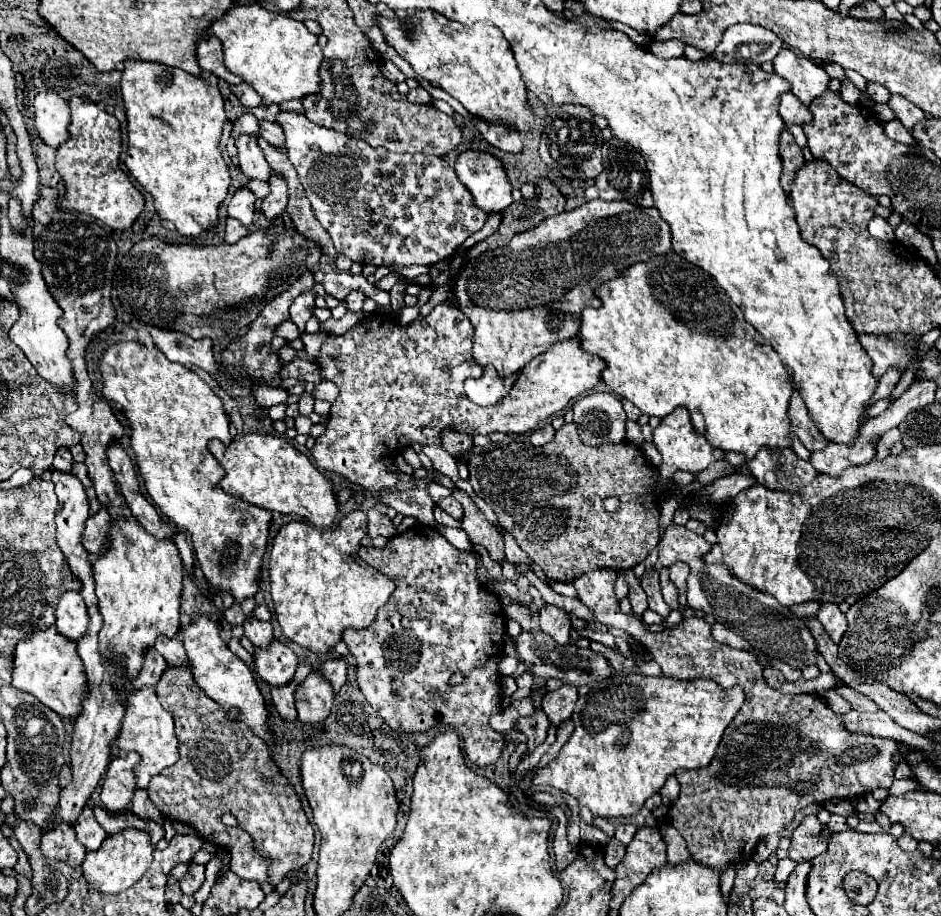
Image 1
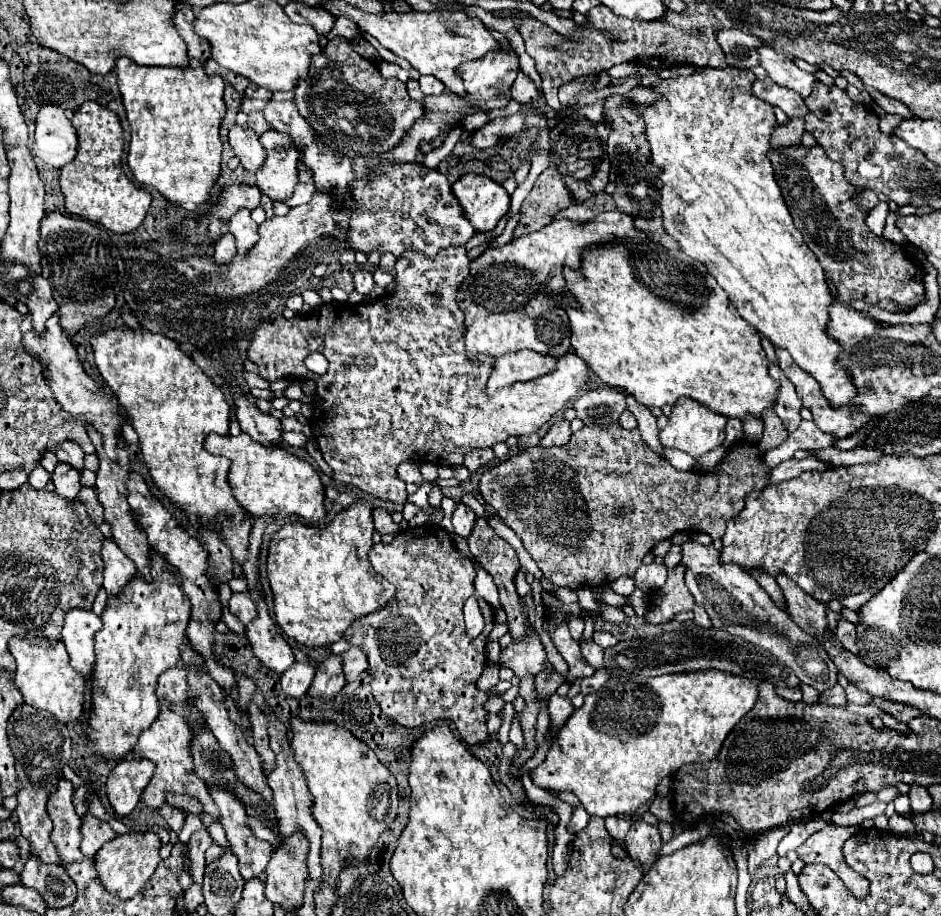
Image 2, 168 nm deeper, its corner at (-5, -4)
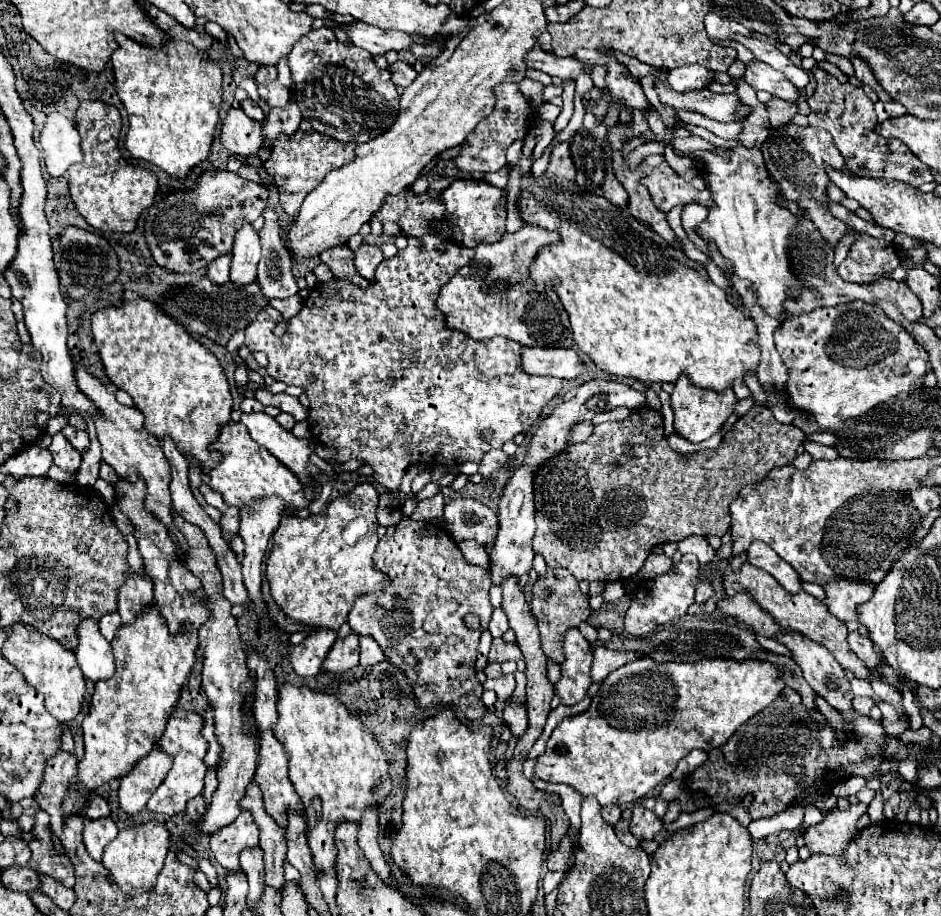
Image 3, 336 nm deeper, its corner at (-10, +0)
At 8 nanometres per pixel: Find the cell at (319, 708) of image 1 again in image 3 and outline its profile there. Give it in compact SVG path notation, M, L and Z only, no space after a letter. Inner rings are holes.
M351 633L345 639L337 639L333 647L329 649L325 661L323 661L323 671L331 675L341 675L345 671L351 671L359 665L359 637Z

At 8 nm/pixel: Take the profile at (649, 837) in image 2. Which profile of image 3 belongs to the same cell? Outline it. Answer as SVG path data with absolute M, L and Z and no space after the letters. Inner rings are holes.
M635 805L631 811L633 811L633 817L631 817L629 829L639 841L651 841L655 833L663 831L663 821L653 811L641 805Z

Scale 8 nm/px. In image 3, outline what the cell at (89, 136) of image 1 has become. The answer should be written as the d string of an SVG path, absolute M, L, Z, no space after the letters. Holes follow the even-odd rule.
M83 101L77 109L75 123L83 139L83 163L69 167L69 195L75 203L75 209L91 227L99 231L135 231L141 213L155 201L157 177L151 171L129 165L121 157L119 133L123 123L117 107L101 101Z

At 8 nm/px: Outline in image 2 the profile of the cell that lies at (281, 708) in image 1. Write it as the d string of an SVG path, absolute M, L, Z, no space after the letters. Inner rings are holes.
M312 659L304 663L294 663L290 669L286 669L286 673L282 673L282 679L280 679L282 691L294 699L306 695L314 673L316 673L316 663Z

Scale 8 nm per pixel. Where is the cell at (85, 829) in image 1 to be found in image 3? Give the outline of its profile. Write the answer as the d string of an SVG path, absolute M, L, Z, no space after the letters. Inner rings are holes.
M111 817L87 821L87 825L83 829L83 841L85 841L89 855L95 861L101 861L101 853L103 853L105 845L111 843L117 837L117 833L119 833L119 829Z

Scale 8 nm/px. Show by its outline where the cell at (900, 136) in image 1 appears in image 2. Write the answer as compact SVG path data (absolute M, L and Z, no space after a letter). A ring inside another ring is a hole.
M884 115L880 117L880 131L886 135L892 135L892 129L898 125L898 121L902 121L900 115Z

